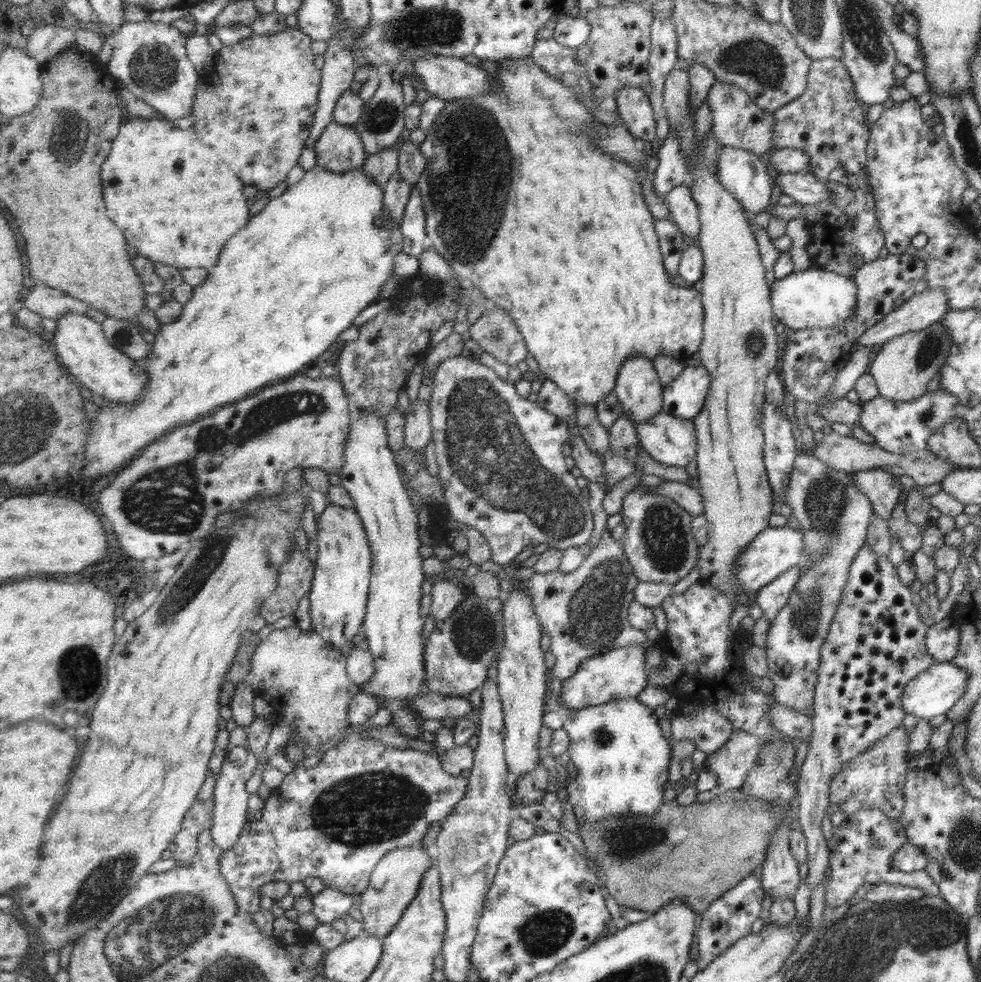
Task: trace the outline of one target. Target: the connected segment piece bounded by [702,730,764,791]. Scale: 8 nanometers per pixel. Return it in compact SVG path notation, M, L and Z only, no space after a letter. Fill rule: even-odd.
M742 730L730 737L703 761L702 770L716 777L720 791L739 789L748 772L758 764L764 740Z

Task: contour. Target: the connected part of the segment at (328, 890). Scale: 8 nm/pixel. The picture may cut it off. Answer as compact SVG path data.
M325 886L319 894L313 896L313 899L313 913L318 922L331 924L333 920L347 916L355 898L339 889Z

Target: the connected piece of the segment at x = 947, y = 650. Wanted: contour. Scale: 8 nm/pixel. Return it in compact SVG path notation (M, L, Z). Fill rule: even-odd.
M951 618L928 626L925 648L929 658L935 663L947 662L953 658L958 649L959 631L951 624Z

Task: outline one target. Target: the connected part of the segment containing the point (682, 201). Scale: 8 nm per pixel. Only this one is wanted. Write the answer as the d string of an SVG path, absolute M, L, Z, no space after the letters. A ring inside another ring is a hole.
M689 184L678 186L666 195L669 201L670 217L675 221L687 240L698 235L700 222L695 202L691 200Z

